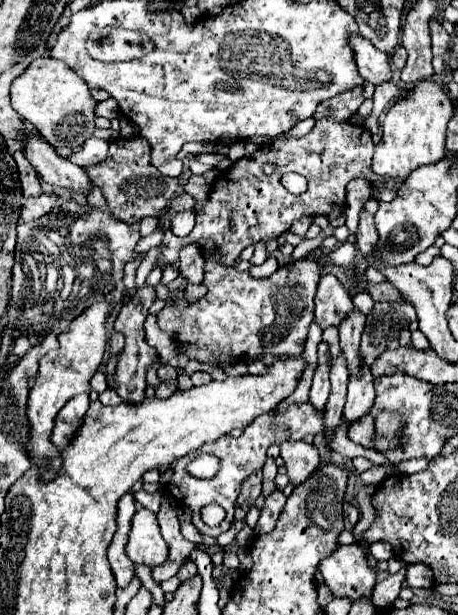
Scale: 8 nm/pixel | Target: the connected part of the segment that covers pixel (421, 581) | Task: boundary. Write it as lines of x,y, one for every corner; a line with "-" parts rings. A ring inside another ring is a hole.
409,564
407,566
407,584
415,590
423,590
423,588
433,588
435,580
433,580
433,572
429,566
423,564

